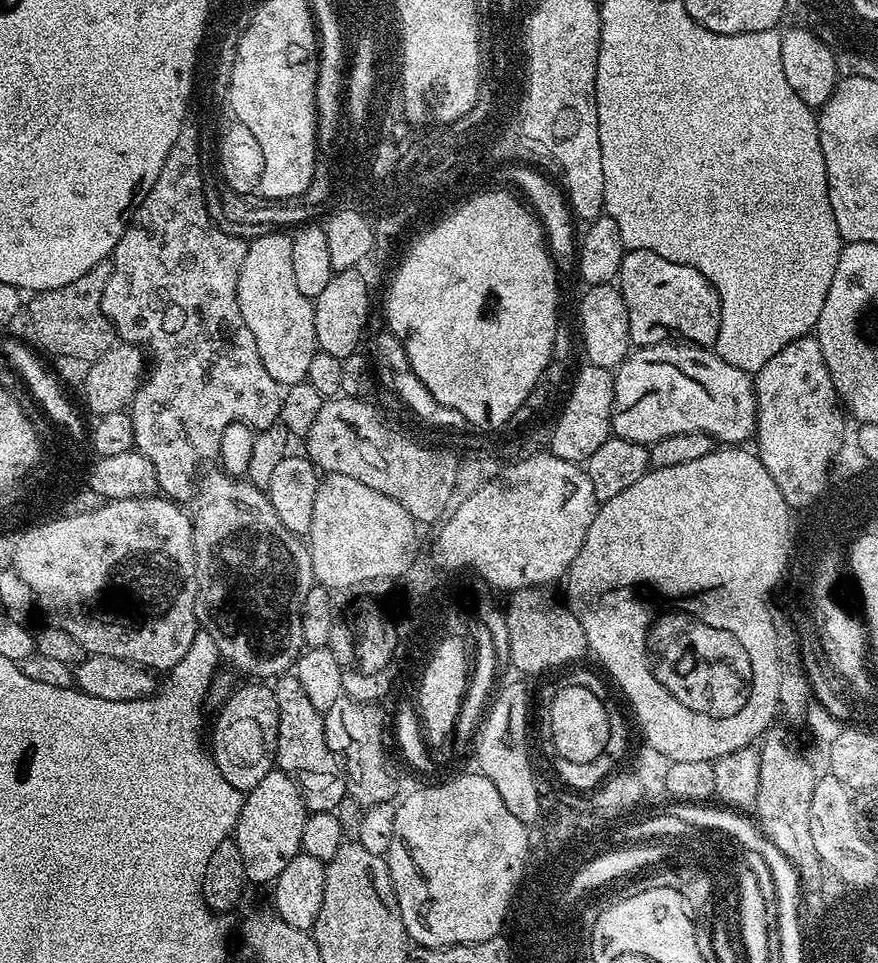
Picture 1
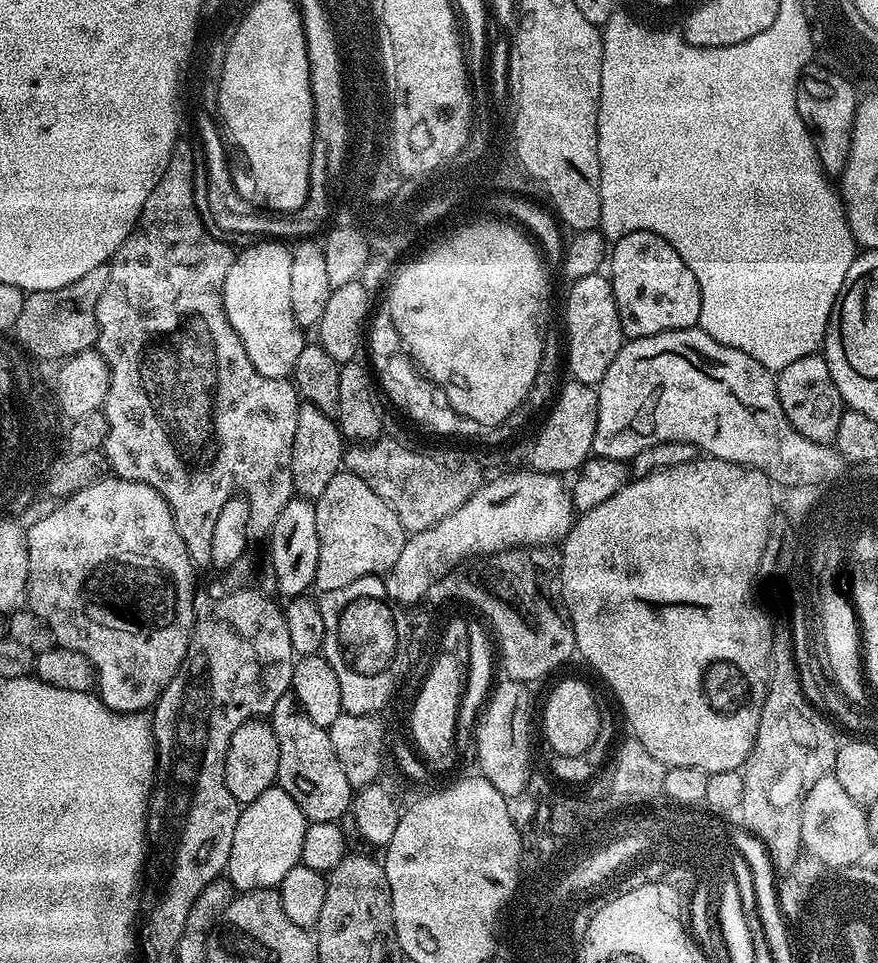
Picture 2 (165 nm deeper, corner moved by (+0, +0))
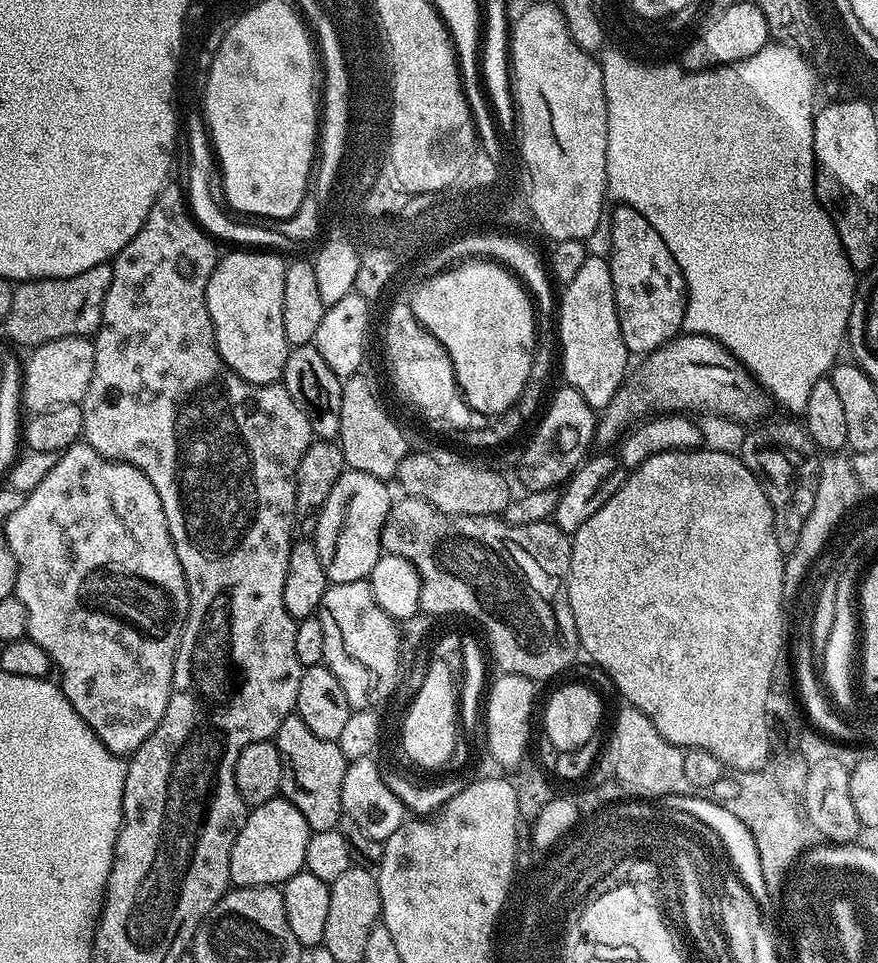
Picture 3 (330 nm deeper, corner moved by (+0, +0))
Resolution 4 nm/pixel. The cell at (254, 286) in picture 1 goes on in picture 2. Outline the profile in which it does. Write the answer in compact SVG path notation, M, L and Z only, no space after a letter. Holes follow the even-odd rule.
M284 242L272 243L276 244L252 244L233 259L224 283L224 309L230 326L246 346L246 354L250 354L250 362L260 373L270 378L288 378L298 354L302 354L306 337L294 318L294 310L290 310L291 247Z

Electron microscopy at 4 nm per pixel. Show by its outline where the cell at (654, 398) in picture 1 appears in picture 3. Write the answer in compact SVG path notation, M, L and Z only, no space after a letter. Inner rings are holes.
M681 334L675 340L664 345L658 351L651 353L643 361L644 366L616 392L614 398L602 410L597 419L595 443L599 446L613 444L633 425L634 421L647 417L653 411L652 407L657 404L660 410L679 410L684 414L711 414L724 416L728 420L739 422L756 422L761 419L764 407L770 404L769 397L763 388L756 383L751 372L732 355L728 349L709 336L697 336L695 334Z

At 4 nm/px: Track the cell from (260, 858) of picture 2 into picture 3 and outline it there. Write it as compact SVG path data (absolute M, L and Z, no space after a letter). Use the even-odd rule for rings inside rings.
M277 798L255 805L244 820L230 854L232 884L241 888L284 885L295 872L304 868L309 835L306 818L298 814L289 800Z

